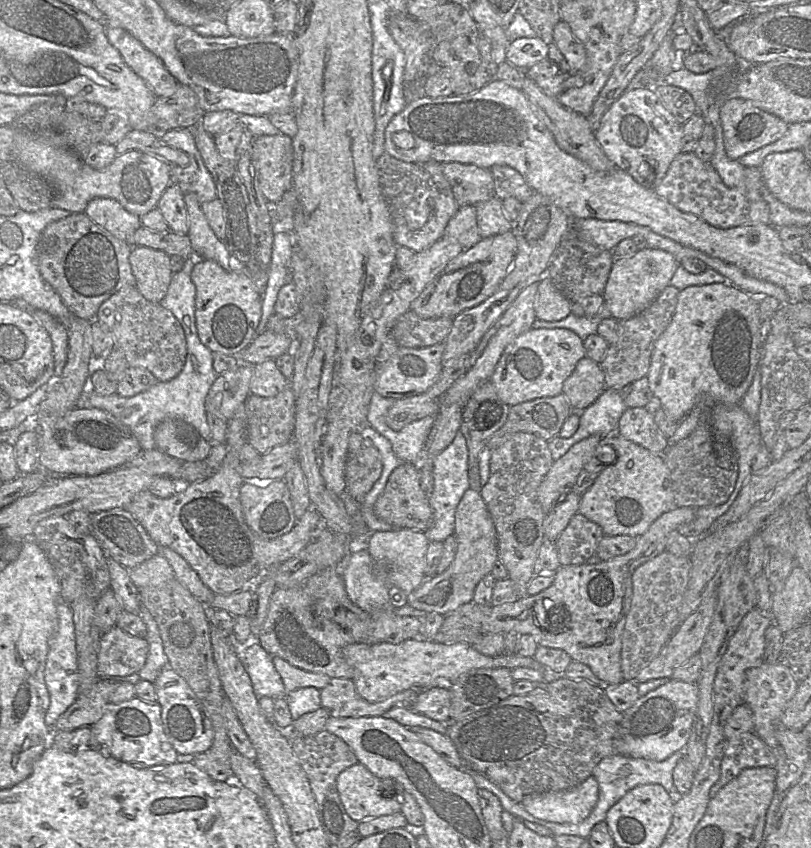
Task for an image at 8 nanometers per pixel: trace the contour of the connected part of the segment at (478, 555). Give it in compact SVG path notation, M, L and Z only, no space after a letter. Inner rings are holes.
M468 488L455 512L453 536L457 550L450 566L441 574L426 578L421 585L408 594L409 606L426 613L446 616L460 606L473 602L474 590L479 581L490 574L498 560L495 526L480 492Z

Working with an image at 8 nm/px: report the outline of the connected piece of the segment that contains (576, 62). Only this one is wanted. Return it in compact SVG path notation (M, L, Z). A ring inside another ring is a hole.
M562 19L554 27L553 42L564 55L569 65L570 73L580 73L587 63L586 49L575 37L571 27Z

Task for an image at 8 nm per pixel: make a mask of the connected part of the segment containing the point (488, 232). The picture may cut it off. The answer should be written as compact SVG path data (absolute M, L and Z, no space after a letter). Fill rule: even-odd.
M493 196L476 207L477 224L481 238L512 231L513 224L503 209L503 201Z

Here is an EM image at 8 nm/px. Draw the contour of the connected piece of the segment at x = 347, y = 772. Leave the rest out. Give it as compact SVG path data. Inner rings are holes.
M357 763L342 771L336 779L340 800L349 817L357 822L401 812L401 800L384 797L385 784L395 782L380 778Z

